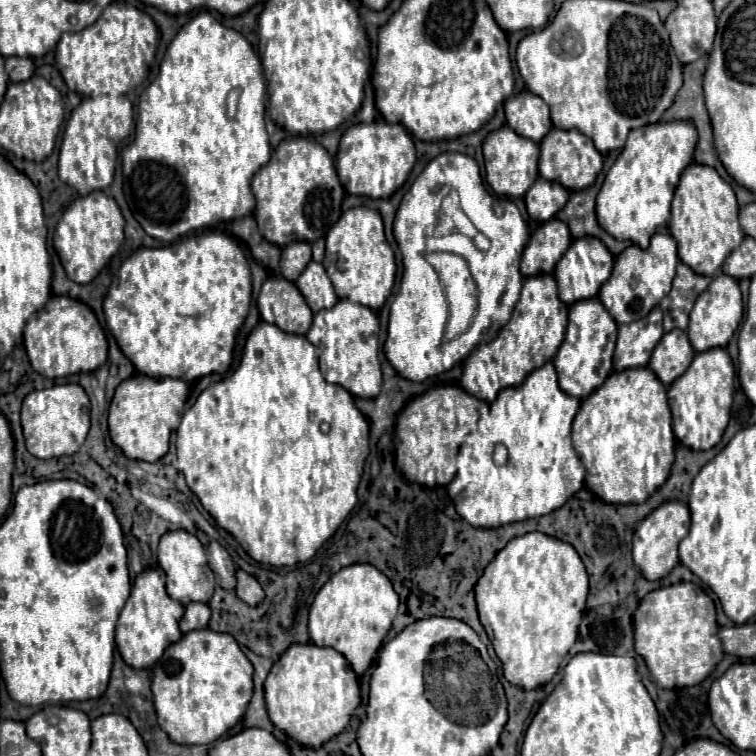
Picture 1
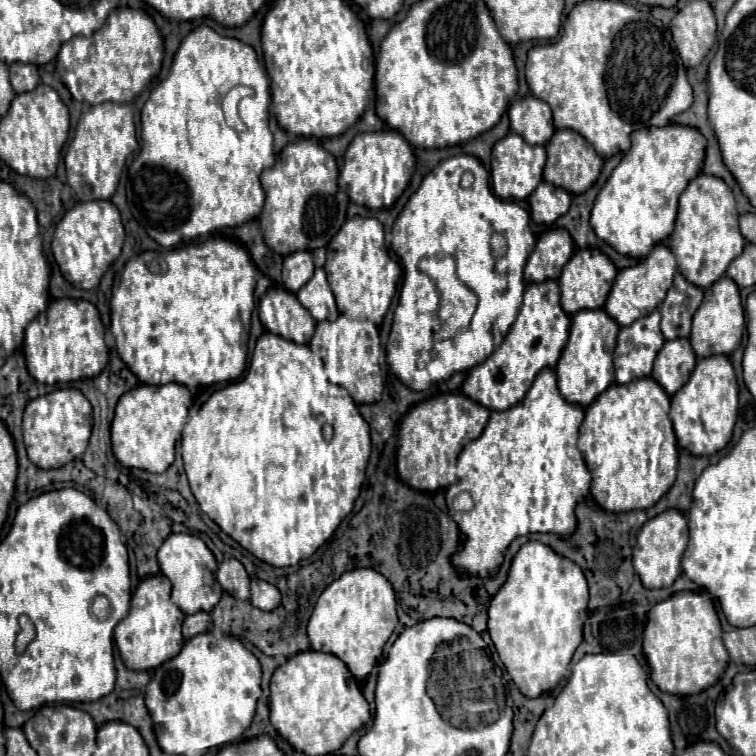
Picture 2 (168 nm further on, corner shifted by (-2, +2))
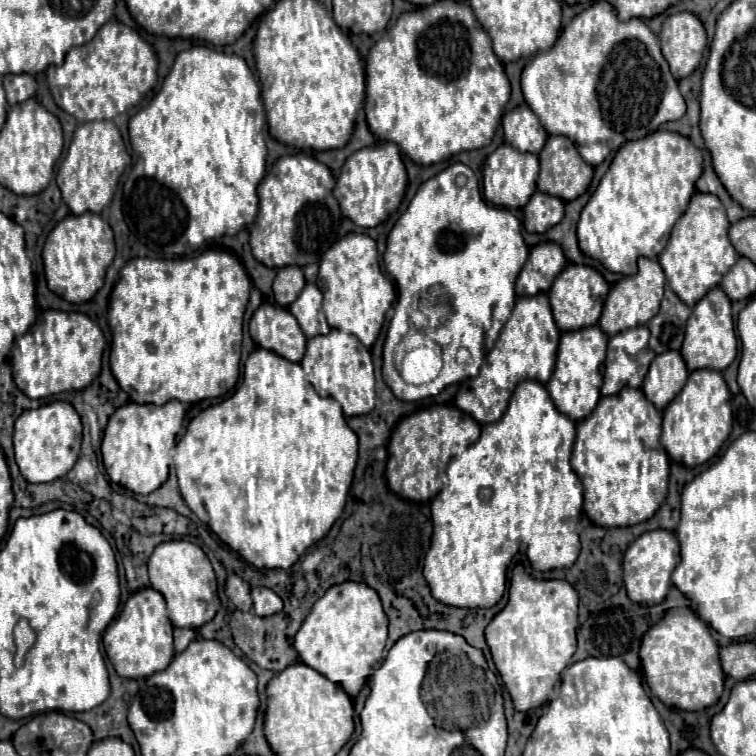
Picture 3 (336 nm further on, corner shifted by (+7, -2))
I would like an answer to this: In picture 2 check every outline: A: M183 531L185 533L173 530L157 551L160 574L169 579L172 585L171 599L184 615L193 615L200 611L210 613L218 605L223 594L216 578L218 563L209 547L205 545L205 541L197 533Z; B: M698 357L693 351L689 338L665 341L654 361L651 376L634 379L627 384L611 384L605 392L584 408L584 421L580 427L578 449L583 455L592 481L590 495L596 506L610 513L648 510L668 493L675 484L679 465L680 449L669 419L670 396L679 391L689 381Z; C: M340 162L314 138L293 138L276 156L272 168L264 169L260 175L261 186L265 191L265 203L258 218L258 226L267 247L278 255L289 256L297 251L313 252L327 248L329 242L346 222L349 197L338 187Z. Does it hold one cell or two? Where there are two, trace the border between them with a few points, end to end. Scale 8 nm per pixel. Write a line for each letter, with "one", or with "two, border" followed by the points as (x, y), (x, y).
A: one
B: two, border (649, 376), (660, 386), (669, 396)
C: one

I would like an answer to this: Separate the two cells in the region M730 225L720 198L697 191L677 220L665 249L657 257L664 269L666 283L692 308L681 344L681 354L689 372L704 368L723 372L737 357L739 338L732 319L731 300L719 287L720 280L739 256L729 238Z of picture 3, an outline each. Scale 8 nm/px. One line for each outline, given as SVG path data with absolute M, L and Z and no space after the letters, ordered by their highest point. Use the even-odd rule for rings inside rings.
M697 191L677 220L665 249L657 257L664 269L666 283L690 308L710 289L719 286L722 277L738 260L739 254L729 238L730 225L720 198L714 194Z
M719 286L710 289L694 305L681 344L681 354L689 372L704 368L723 372L736 359L739 338L732 318L731 300Z

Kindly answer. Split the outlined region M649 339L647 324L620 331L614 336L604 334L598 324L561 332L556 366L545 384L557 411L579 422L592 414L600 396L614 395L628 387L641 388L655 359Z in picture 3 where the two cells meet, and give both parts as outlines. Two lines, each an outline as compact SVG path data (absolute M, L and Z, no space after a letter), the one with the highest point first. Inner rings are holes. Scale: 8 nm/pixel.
M597 324L563 331L559 342L556 366L545 387L557 411L579 422L588 418L599 403L609 336Z
M647 324L637 325L609 336L601 396L614 395L628 387L634 389L642 387L652 360L655 359L655 353L649 346L649 339L650 330Z

